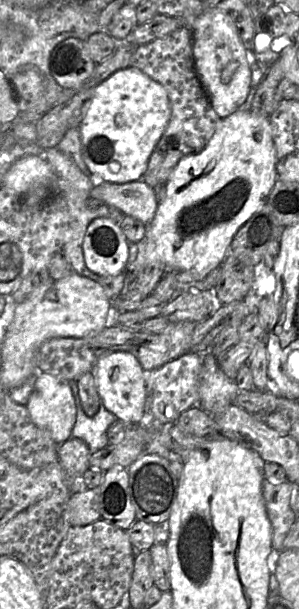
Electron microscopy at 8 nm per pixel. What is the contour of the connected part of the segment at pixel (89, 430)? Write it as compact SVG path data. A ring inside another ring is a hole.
M76 381L69 383L76 404L76 420L71 436L85 442L92 453L96 452L109 444L107 430L117 418L103 404L94 416L88 417L83 411Z

